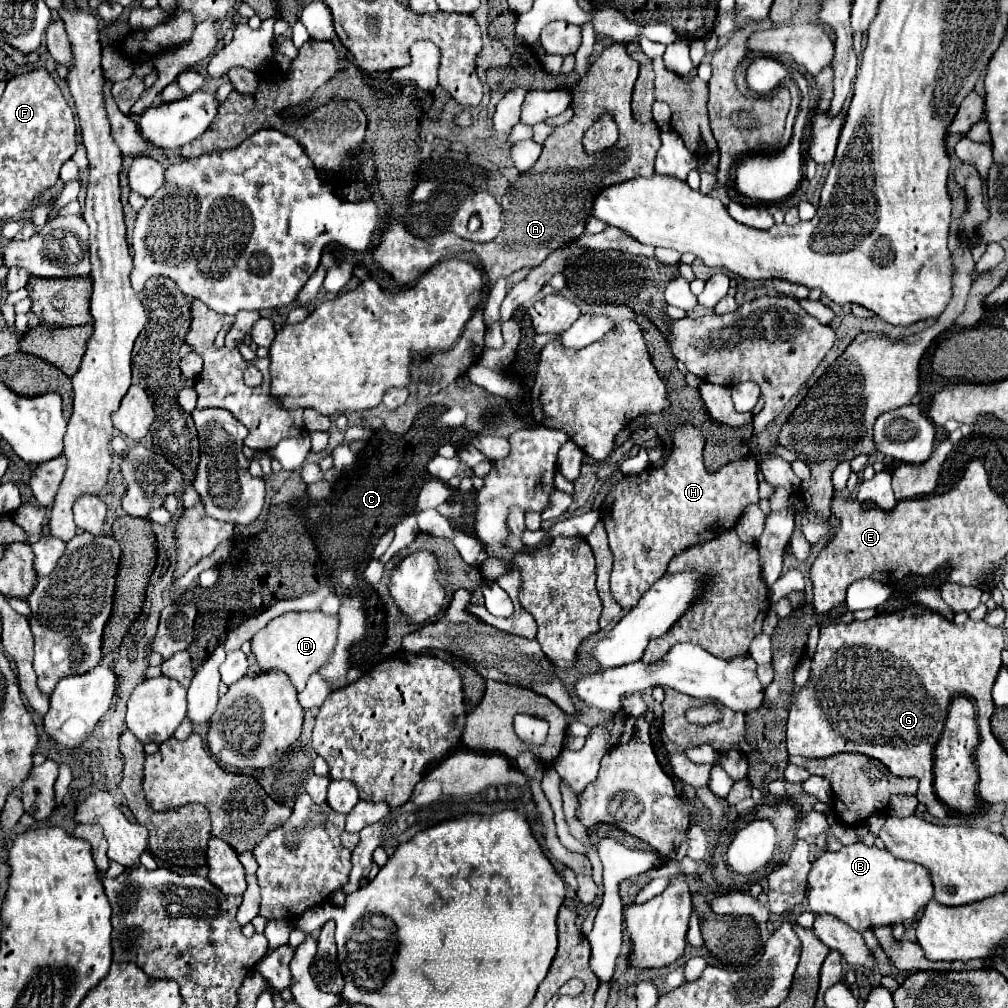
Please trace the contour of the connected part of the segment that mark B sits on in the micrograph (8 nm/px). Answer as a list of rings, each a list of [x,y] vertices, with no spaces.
[[[856,842],[840,852],[822,854],[808,874],[808,906],[812,912],[830,912],[858,932],[910,924],[920,908],[932,900],[928,872],[916,862],[904,862],[888,850]]]

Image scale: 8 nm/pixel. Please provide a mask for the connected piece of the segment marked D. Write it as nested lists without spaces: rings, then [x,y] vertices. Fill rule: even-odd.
[[[320,610],[288,612],[284,616],[274,618],[266,628],[262,628],[252,638],[252,652],[264,672],[280,670],[280,672],[288,674],[294,688],[298,692],[302,692],[310,674],[316,672],[322,666],[322,662],[328,658],[328,654],[332,652],[332,648],[336,644],[338,626],[340,626],[338,616],[328,616]]]

